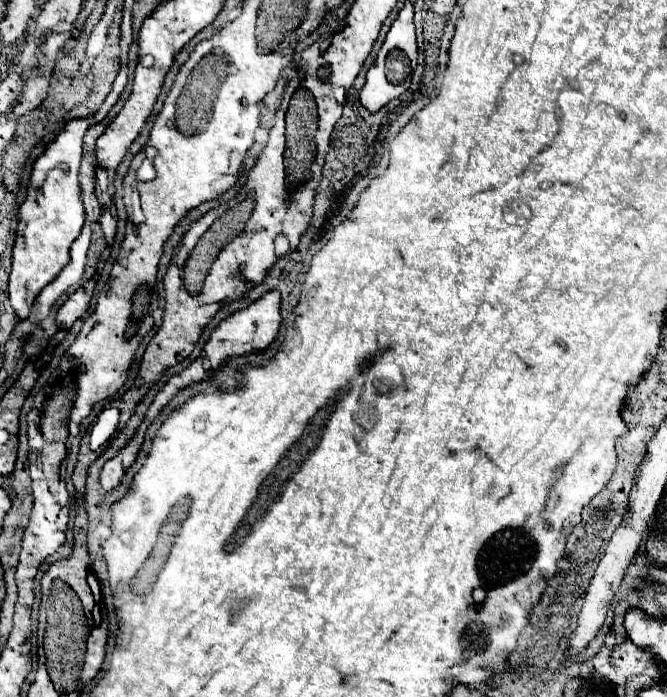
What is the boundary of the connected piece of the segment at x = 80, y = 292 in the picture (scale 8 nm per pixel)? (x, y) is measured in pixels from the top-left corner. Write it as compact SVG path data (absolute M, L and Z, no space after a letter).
M81 287L67 299L65 305L61 305L57 319L79 319L89 309L89 303L91 303L91 295Z

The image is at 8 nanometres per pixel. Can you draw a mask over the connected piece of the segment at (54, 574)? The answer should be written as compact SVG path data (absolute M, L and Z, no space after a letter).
M69 557L69 559L61 561L61 563L55 563L55 565L45 573L45 577L41 579L41 587L43 587L41 615L45 615L45 601L49 599L55 581L67 583L67 585L77 593L79 601L83 603L85 615L89 615L89 607L93 607L95 601L93 601L91 587L87 585L87 565L85 565L85 557L83 557L83 559Z

